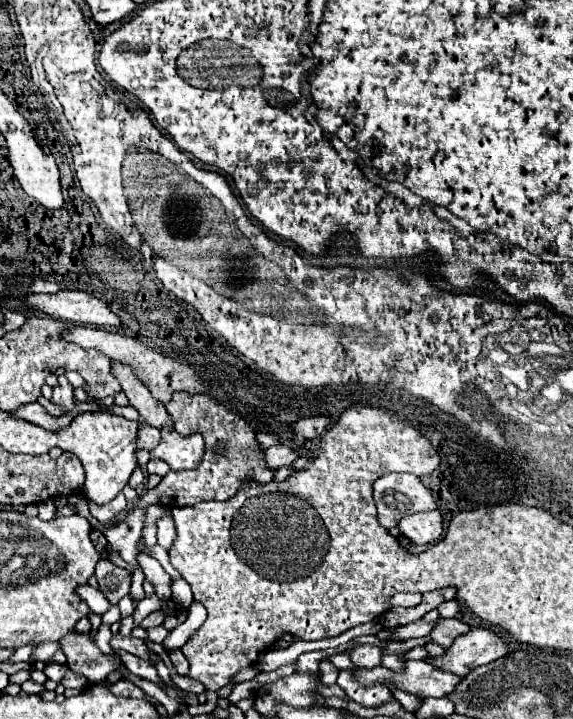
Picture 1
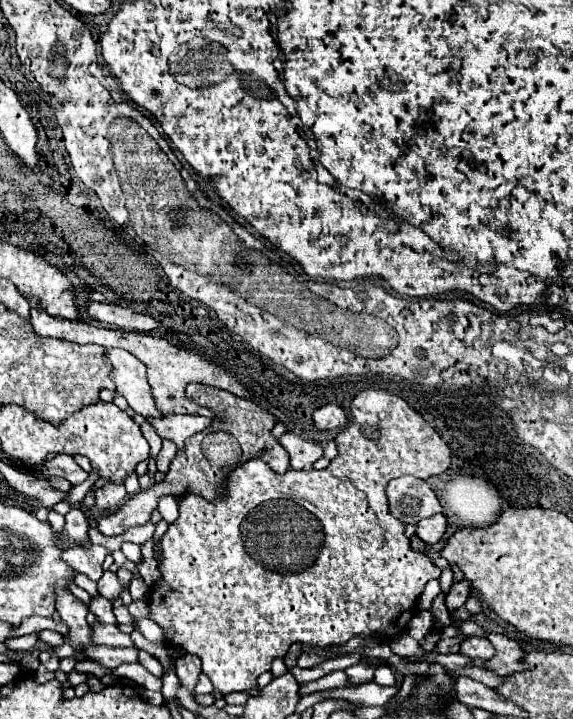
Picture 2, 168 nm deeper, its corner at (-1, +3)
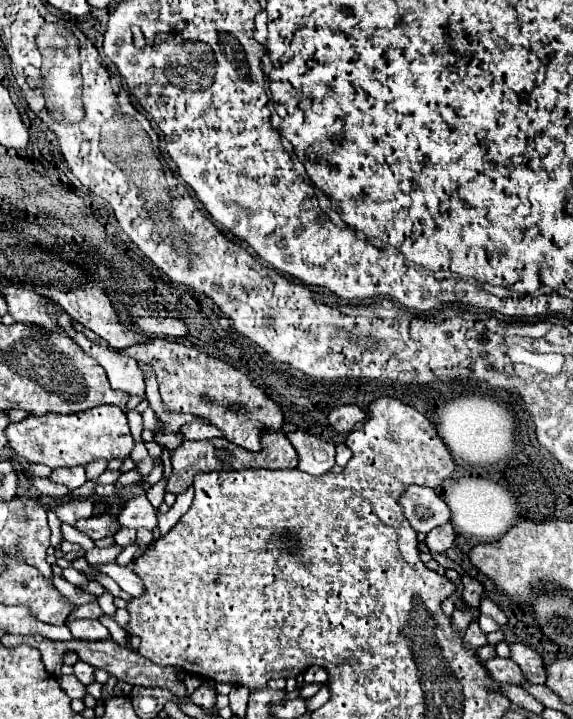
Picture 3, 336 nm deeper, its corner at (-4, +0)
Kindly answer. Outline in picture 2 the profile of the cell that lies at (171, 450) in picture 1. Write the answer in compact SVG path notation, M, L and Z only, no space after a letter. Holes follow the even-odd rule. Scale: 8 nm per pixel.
M165 415L149 421L153 423L159 437L175 443L179 451L185 447L185 441L191 435L203 431L211 423L209 417L201 417L201 415Z

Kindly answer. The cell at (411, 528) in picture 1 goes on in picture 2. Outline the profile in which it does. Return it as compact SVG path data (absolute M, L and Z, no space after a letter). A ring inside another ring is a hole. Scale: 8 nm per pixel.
M437 513L433 517L425 517L425 519L421 519L417 523L417 537L423 539L423 543L433 545L443 537L445 527L447 527L447 523L445 523L445 515L443 513Z

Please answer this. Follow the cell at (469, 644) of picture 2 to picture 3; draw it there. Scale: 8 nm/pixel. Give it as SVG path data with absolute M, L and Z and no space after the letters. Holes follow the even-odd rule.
M492 658L484 664L490 672L490 676L500 682L500 684L512 684L512 686L520 686L526 682L522 670L518 668L516 662L506 660L506 658Z

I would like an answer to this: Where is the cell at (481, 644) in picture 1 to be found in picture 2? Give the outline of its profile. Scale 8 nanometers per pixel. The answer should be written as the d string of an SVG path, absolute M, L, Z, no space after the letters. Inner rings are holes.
M489 633L487 639L495 647L495 655L483 663L485 669L489 669L489 671L493 671L497 675L503 675L503 677L513 673L513 671L525 669L525 665L521 665L523 651L515 641L507 639L507 637L499 635L499 633Z

